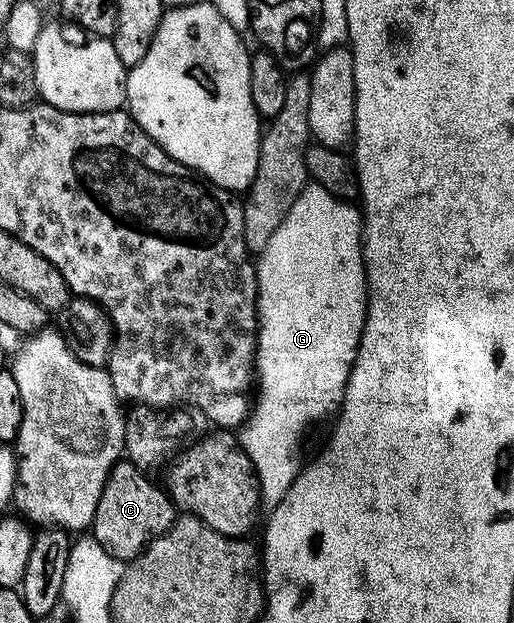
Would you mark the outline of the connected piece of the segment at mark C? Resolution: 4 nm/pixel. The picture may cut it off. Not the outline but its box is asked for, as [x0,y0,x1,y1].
[91,464,179,560]

